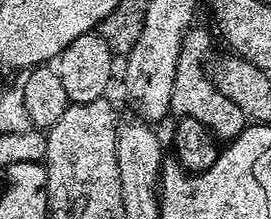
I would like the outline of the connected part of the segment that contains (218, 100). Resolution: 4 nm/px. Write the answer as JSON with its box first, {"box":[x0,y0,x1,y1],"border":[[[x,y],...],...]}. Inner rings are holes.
{"box":[169,28,247,143],"border":[[[190,28],[181,40],[169,113],[176,118],[194,117],[203,127],[210,130],[218,142],[228,143],[245,130],[247,119],[243,115],[243,111],[239,107],[235,107],[235,103],[231,103],[231,99],[227,99],[227,95],[218,91],[212,76],[207,75],[207,69],[205,73],[205,60],[208,59],[209,52],[213,49],[213,37],[207,30],[197,28]]]}

